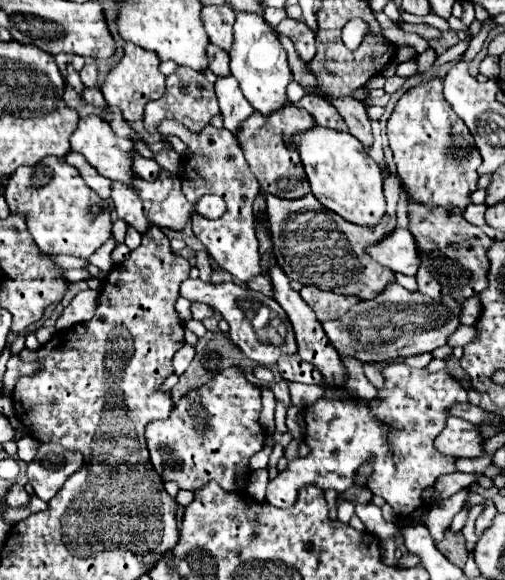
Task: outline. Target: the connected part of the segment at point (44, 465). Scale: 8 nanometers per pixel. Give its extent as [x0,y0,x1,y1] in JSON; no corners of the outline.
[27,444,83,502]

